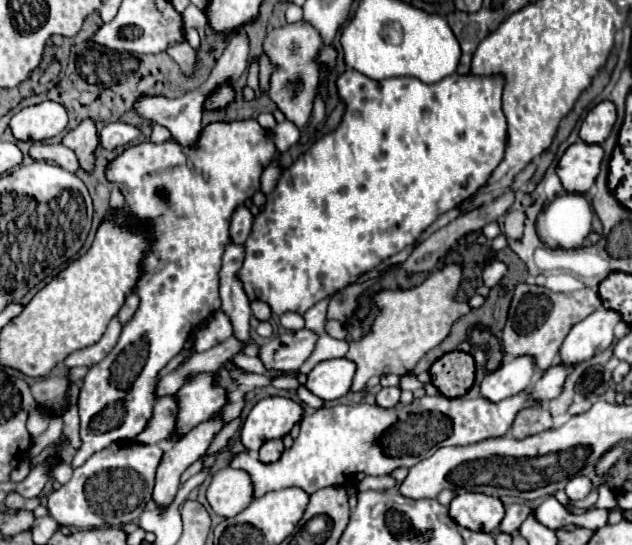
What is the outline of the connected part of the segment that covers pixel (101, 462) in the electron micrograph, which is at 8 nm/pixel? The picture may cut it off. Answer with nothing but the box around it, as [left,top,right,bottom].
[48,441,162,529]

